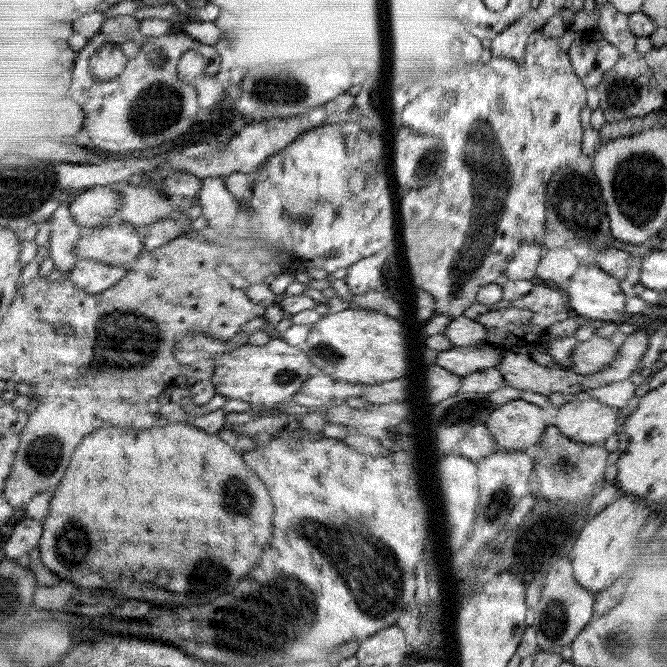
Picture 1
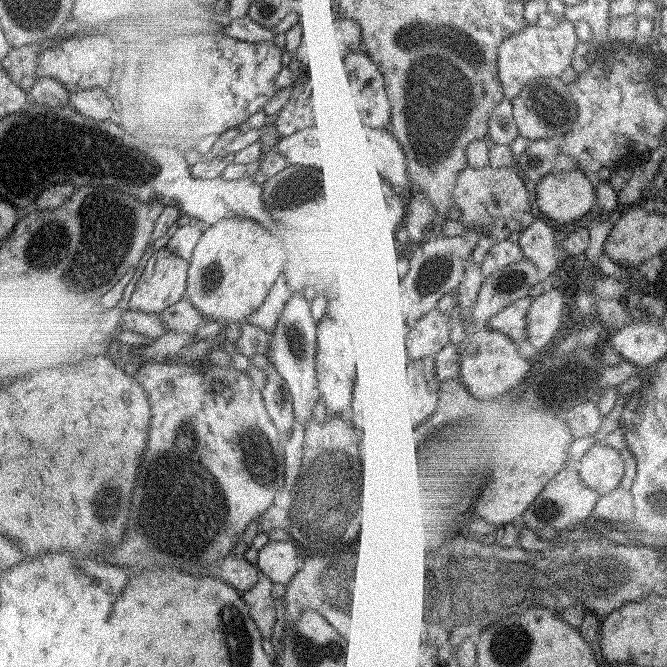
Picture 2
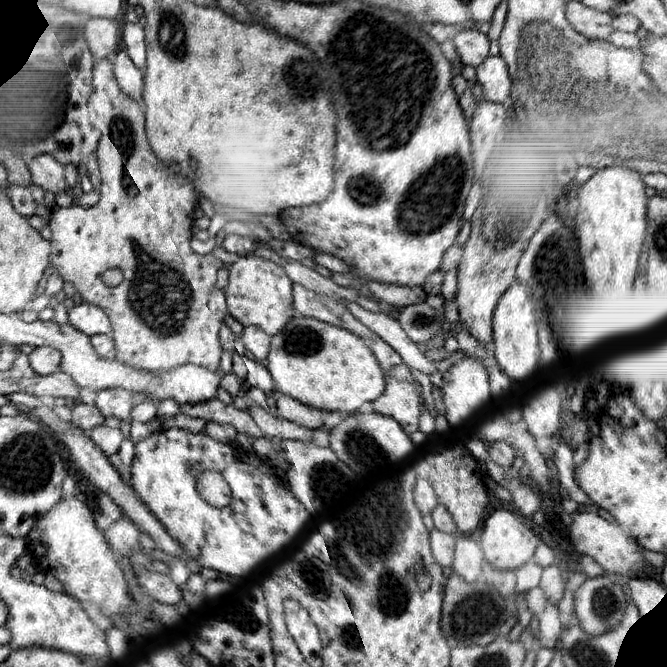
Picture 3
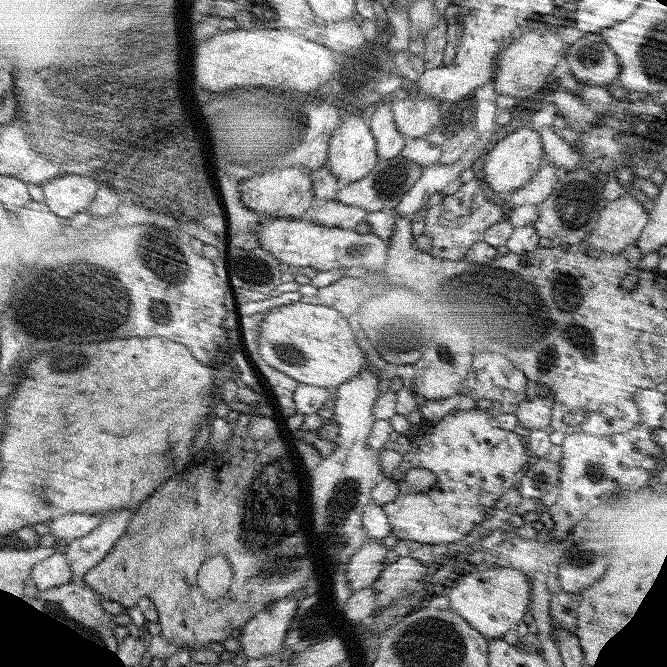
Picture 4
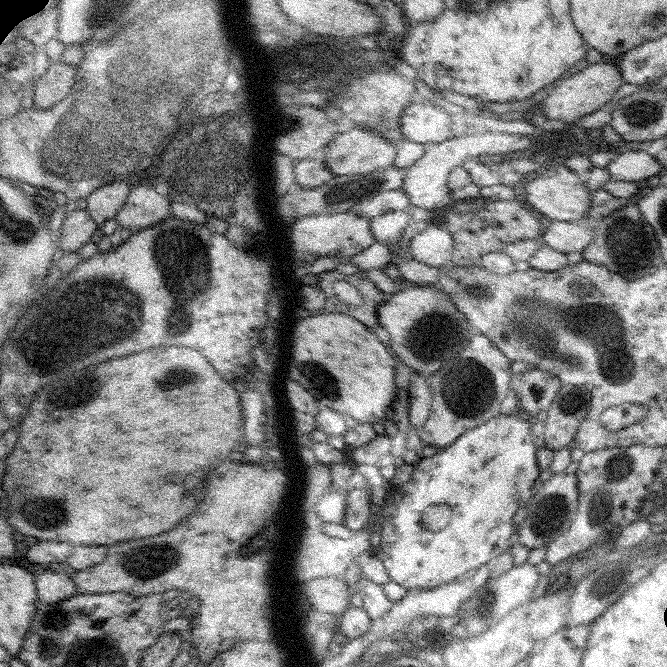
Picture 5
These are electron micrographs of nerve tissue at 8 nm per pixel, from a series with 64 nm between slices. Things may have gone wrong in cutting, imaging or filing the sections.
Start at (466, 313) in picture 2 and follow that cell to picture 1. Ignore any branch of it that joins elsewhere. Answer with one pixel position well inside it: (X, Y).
(502, 137)

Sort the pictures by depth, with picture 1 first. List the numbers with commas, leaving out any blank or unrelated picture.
1, 5, 3, 4, 2

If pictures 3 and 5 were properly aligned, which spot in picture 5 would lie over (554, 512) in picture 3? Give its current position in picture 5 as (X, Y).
(529, 139)

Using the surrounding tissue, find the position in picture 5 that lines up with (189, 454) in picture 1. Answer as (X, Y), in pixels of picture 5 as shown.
(210, 420)

